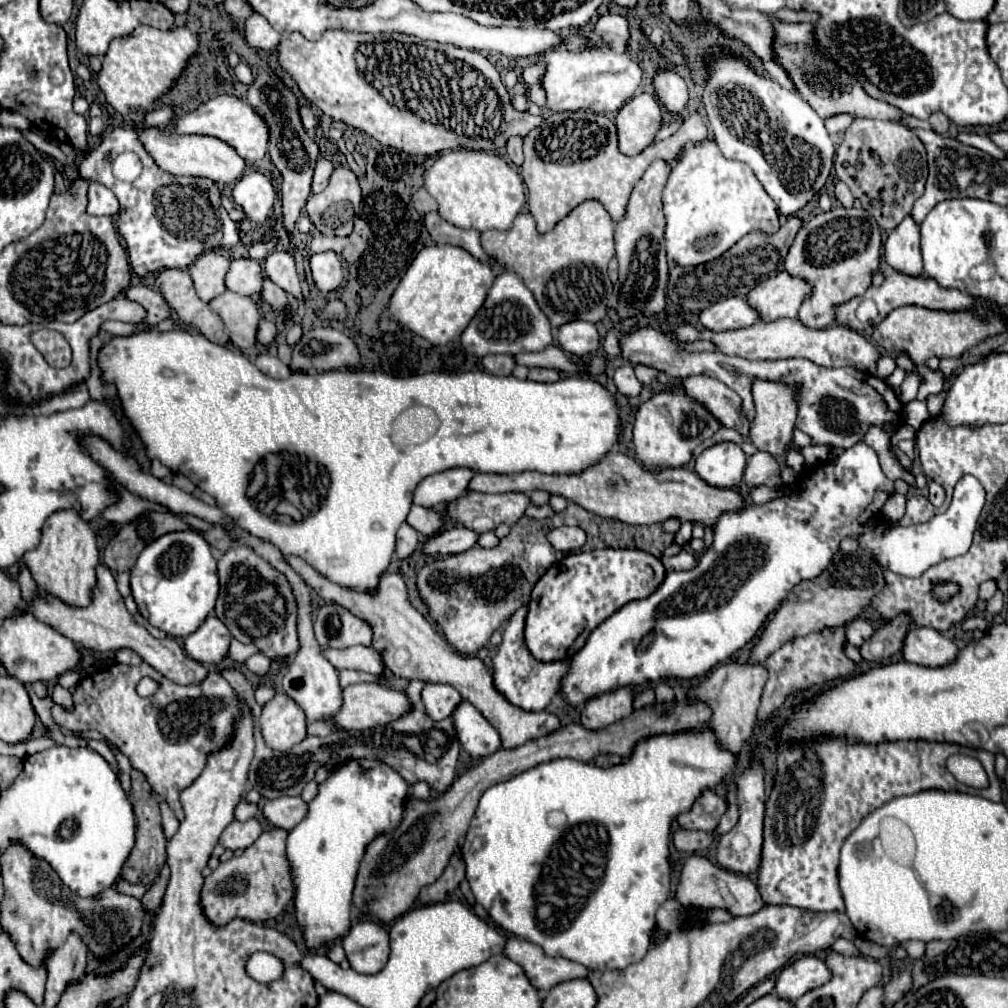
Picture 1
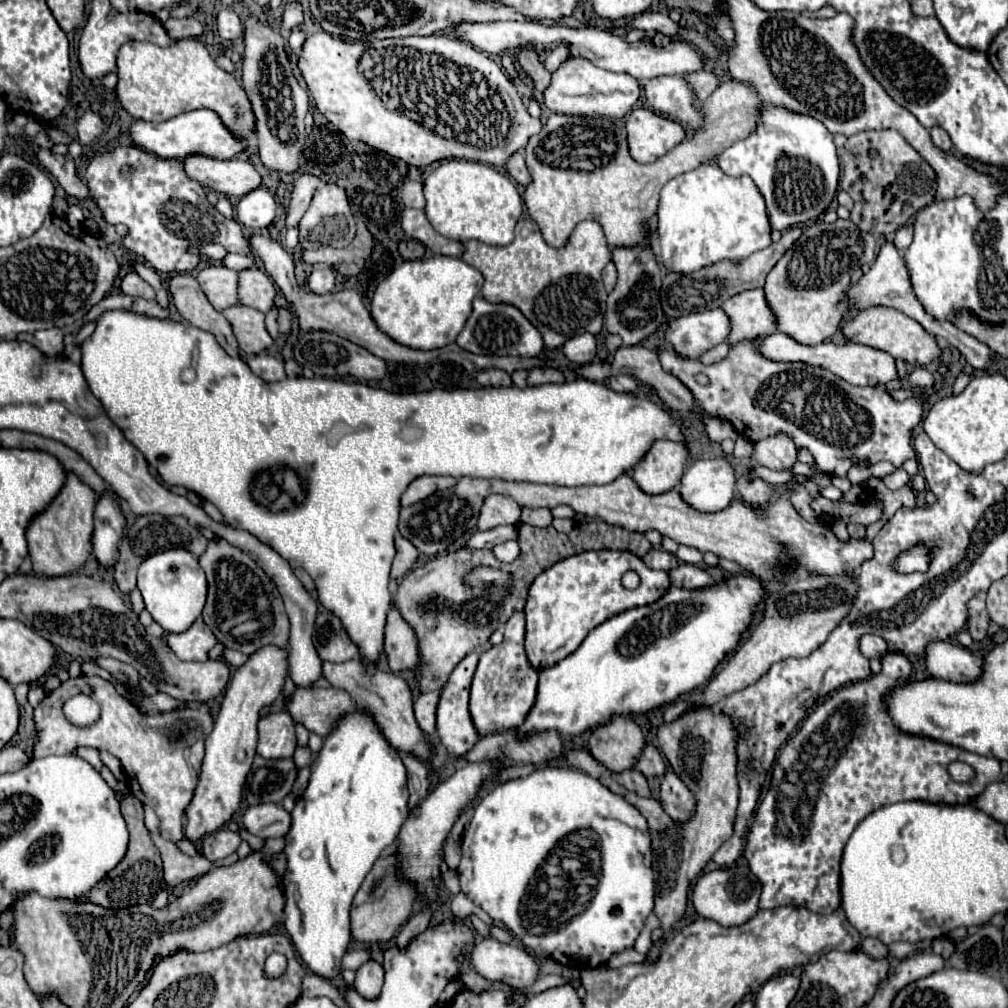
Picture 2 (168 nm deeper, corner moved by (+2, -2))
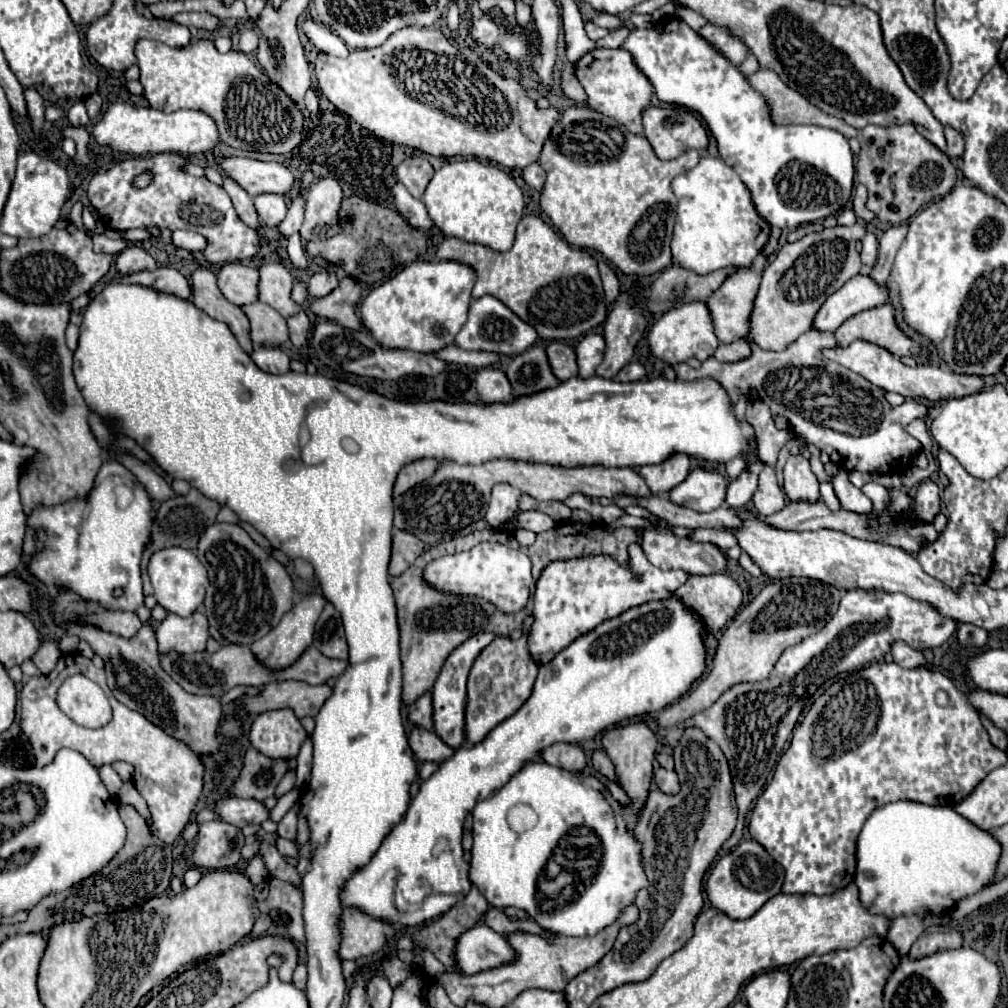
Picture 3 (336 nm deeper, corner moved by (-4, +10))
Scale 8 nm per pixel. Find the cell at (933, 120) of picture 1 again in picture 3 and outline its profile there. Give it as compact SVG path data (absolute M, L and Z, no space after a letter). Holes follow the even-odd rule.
M947 126L947 128L945 128L945 138L947 138L947 154L949 154L951 158L961 158L963 152L965 152L963 136L961 136L955 128Z

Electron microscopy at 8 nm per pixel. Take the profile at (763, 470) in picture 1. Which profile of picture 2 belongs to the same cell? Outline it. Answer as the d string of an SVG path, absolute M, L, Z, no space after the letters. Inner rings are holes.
M743 472L737 478L737 490L743 498L743 502L749 502L751 506L765 506L773 494L773 488L761 480L761 478L749 478L749 472Z

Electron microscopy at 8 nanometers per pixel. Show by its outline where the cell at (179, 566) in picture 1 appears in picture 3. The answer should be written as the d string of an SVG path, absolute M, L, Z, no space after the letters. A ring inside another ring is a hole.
M173 546L173 548L155 552L149 560L149 576L155 590L153 596L167 612L173 612L179 616L191 616L203 604L205 590L209 586L207 570L203 570L203 564L197 560L197 556L191 550Z

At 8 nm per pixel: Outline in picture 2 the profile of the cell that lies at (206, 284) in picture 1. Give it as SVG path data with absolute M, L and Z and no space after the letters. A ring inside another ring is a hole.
M211 264L199 270L197 282L215 310L225 310L237 304L237 272L235 270L223 264Z

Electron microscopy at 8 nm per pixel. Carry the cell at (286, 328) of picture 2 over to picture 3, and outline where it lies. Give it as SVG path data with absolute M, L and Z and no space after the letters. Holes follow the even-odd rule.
M305 312L297 314L297 316L291 316L287 318L287 326L289 326L289 332L291 332L291 342L295 348L303 348L305 342L307 342L307 334L311 330L311 324L309 324L309 318Z

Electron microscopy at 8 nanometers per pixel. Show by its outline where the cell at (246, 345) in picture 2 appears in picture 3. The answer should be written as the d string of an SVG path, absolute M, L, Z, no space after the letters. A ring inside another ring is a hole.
M253 302L251 306L243 306L251 322L251 338L255 344L263 346L281 346L289 338L287 322L279 316L277 310L263 302Z

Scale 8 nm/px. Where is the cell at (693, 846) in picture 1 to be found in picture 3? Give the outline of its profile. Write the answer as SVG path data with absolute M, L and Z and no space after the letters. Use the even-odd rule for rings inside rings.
M593 750L593 754L591 754L591 764L593 764L593 768L595 768L597 772L601 772L601 774L607 776L609 780L615 780L615 782L617 782L613 764L611 764L609 756L607 756L603 750Z

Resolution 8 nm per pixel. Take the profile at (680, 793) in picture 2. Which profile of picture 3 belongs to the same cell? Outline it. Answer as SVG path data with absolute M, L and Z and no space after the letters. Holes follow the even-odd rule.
M657 768L655 772L655 784L665 794L677 794L679 792L679 780L675 778L675 772L669 772L665 768Z

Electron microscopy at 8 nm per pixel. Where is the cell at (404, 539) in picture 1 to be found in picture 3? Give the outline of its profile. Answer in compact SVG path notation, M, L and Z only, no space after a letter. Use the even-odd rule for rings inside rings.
M393 530L393 552L389 562L389 576L403 574L423 552L423 548L425 548L423 542L413 534L407 534L403 530Z

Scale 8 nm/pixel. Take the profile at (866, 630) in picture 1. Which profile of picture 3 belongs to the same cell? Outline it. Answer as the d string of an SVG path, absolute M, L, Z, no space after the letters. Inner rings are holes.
M895 642L895 646L891 648L891 654L893 654L895 662L903 668L919 668L919 666L927 664L923 652L909 648L905 642Z

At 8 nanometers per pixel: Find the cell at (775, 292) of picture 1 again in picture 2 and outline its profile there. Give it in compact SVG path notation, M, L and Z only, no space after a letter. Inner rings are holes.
M763 288L745 290L729 298L721 308L731 318L731 326L733 326L729 334L731 344L755 336L767 336L777 330L777 318L765 298Z

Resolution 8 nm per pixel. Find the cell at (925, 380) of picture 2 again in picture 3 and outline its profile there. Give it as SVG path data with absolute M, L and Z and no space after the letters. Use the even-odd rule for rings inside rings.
M853 342L847 350L837 346L833 350L825 350L823 354L827 354L827 358L843 364L845 368L861 374L863 378L867 378L869 382L873 382L875 386L879 386L883 390L897 392L905 398L921 398L921 400L927 400L929 404L973 396L973 394L979 394L985 388L981 378L967 378L967 376L961 376L961 374L951 374L949 370L945 370L941 366L919 364L919 366L909 368L899 358L895 358L893 354L887 354L887 350L883 350L879 346L871 346L869 342Z

